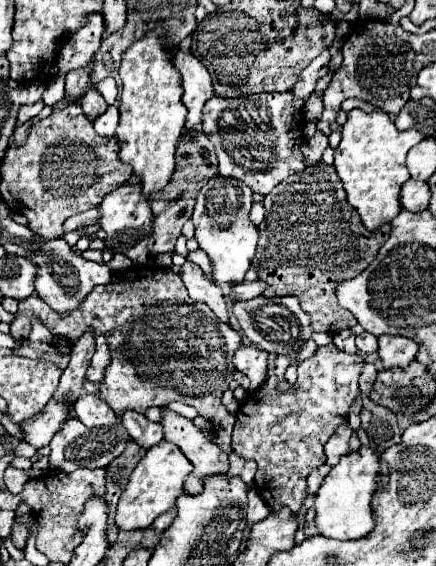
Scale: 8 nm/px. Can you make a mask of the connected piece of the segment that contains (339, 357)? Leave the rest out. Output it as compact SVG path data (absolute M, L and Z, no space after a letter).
M333 343L319 347L315 357L297 365L293 391L277 389L275 355L269 355L269 377L239 407L233 429L233 451L245 459L257 461L255 489L271 509L289 507L299 511L307 493L307 477L325 463L323 447L333 431L347 421L349 405L359 393L359 375L363 359L347 355Z

